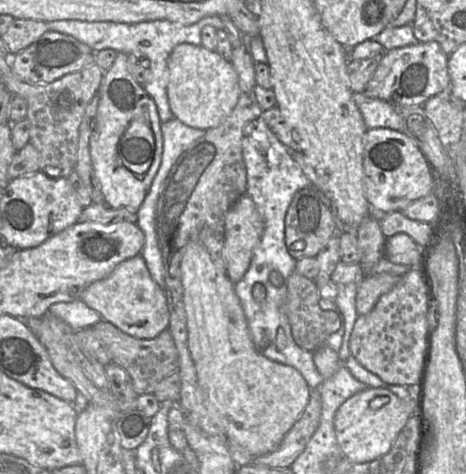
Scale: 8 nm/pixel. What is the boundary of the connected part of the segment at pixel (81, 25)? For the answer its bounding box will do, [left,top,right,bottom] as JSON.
[46,16,224,122]

